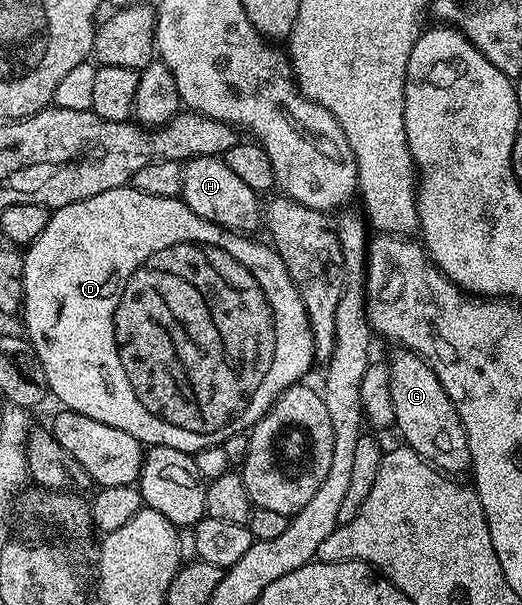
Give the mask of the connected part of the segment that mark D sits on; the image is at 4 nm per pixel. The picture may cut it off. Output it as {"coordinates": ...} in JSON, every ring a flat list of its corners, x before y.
{"coordinates":[[125,187,123,189,111,189,110,191,102,191,102,195,94,195,85,201,78,203,70,203,66,207,55,210,49,216,46,227,42,231,42,235,38,235,38,239,27,246,24,253,24,303,22,306,22,314,24,313,24,329,26,340,32,346,33,351,38,355,38,359,42,363,42,371,48,380,48,388,51,396,57,397,63,408,73,409,82,415,90,415,90,419,98,419,102,423,106,423,110,427,118,427,118,431,126,431,126,435,134,435,134,439,138,439,145,446,165,445,166,447,174,447,183,453,191,453,195,455,199,449,205,449,211,445,223,445,226,439,230,439,230,435,235,433,243,433,251,430,252,426,272,408,276,402,291,385,299,385,305,380,304,377,308,373,308,368,314,365,316,352,312,346,312,332,310,331,310,323,306,315,306,309,302,303,302,299,298,295,298,291,294,287,294,283,290,279,290,275,286,271,286,267,282,263,282,259,276,254,271,244,260,241,252,241,251,236,234,233,231,229,223,229,221,225,210,223,206,219,202,219,198,215,194,215,194,211,190,211,190,207,184,204,180,197,155,197,154,195,146,195,142,191]]}

